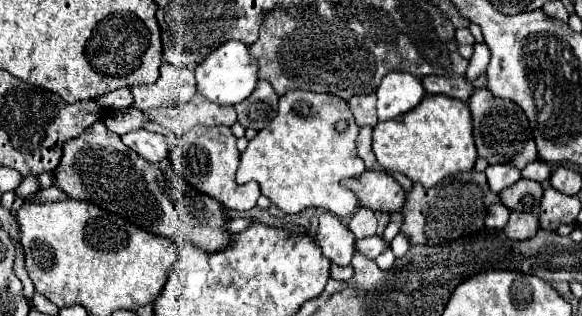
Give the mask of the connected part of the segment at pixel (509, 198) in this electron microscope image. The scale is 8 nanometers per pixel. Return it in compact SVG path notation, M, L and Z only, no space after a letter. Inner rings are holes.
M519 179L515 185L503 189L499 193L501 203L509 207L511 211L523 211L523 213L537 213L539 201L543 197L543 187L529 179Z

